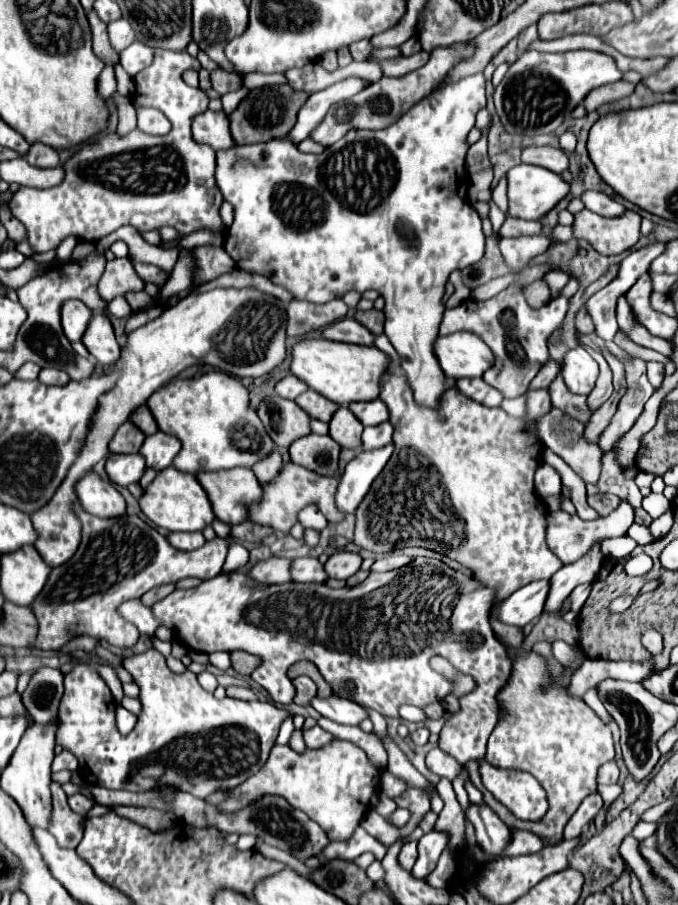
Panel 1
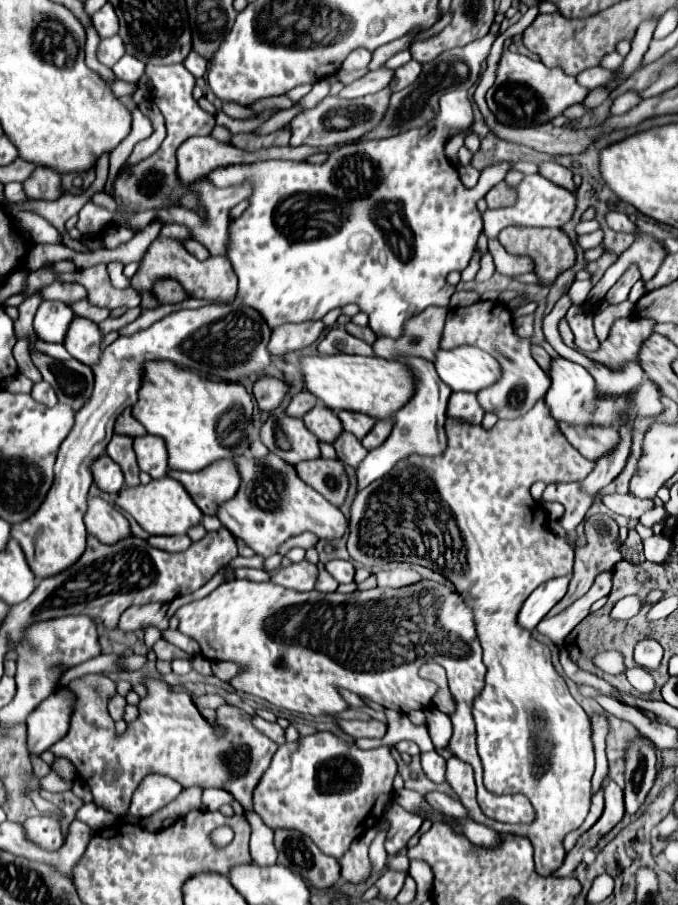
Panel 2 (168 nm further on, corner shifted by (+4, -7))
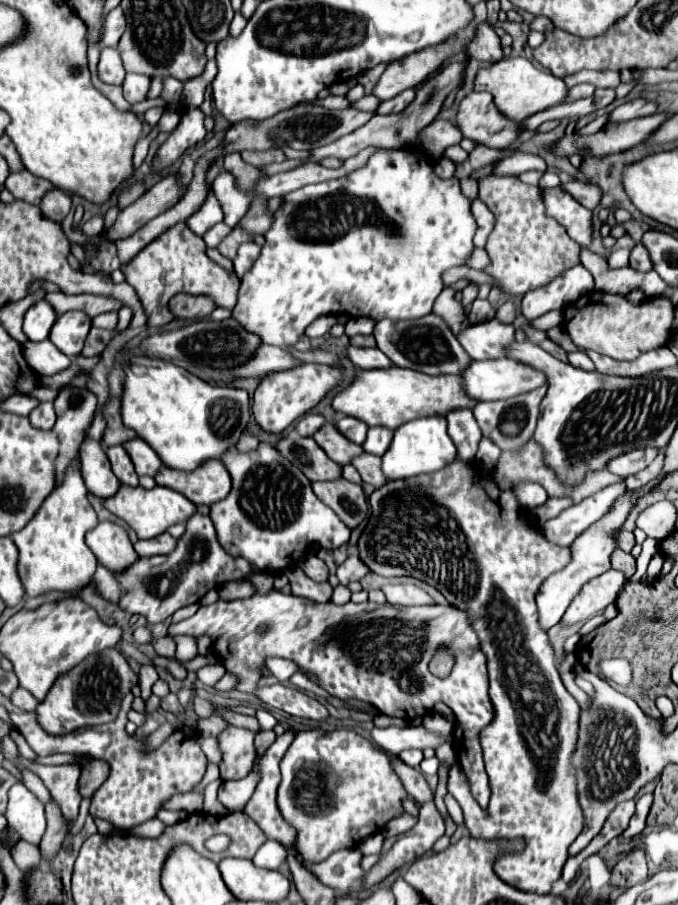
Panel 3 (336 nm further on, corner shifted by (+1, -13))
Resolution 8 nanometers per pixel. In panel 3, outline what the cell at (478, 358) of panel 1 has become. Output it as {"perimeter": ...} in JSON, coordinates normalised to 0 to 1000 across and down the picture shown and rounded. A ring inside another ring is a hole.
{"perimeter":[[[735,396],[735,398],[702,398],[684,413],[684,431],[702,442],[746,442],[782,431],[791,431],[805,424],[805,413],[782,402],[770,402],[752,396]]]}

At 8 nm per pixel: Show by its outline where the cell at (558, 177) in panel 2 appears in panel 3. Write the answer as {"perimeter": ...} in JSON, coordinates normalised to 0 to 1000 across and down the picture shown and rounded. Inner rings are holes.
{"perimeter":[[[847,199],[847,201],[838,201],[838,203],[829,203],[829,208],[832,208],[835,212],[841,212],[841,214],[844,214],[861,230],[867,230],[867,232],[876,232],[876,230],[882,230],[882,225],[885,225],[888,210],[885,210],[879,203]]]}

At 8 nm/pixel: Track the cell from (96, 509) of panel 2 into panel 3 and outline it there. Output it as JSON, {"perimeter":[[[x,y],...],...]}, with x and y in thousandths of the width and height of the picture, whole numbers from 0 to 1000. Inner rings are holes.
{"perimeter":[[[147,577],[139,586],[127,590],[127,601],[139,610],[145,623],[153,628],[159,625],[162,632],[171,634],[186,630],[204,619],[201,608],[195,606],[195,599],[186,590],[186,586],[165,577]]]}

